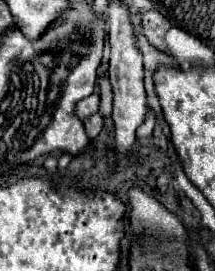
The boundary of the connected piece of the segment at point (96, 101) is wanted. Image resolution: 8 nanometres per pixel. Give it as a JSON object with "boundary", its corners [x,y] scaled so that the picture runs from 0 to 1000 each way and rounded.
{"boundary":[[[456,351],[391,358],[372,380],[353,380],[353,424],[391,446],[391,439],[409,439],[419,424],[437,424],[456,410],[456,387],[465,387],[465,358]]]}

